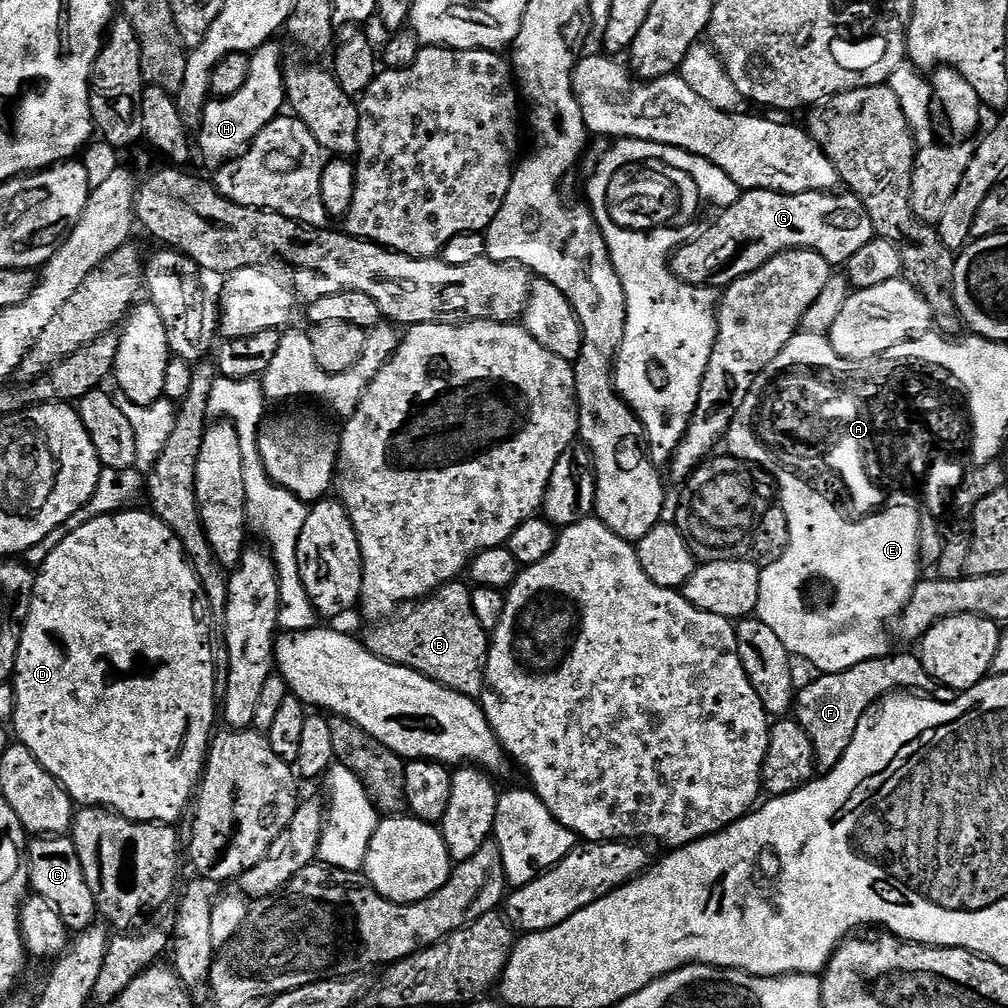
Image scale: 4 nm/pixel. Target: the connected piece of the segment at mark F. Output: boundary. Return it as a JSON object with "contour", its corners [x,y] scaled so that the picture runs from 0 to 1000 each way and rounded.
{"contour":[[[861,667],[827,668],[814,670],[807,679],[802,679],[793,684],[788,695],[788,710],[800,724],[804,736],[808,740],[811,751],[814,755],[822,754],[822,759],[828,760],[835,756],[839,744],[843,744],[847,728],[853,719],[857,707],[857,694],[861,694]]]}

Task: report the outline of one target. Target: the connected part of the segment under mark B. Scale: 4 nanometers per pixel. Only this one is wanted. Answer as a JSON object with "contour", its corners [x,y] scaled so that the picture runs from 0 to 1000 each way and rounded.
{"contour":[[[449,577],[436,584],[428,593],[414,598],[409,605],[406,611],[398,610],[382,618],[380,622],[370,622],[373,624],[363,632],[365,644],[372,651],[379,651],[389,659],[398,659],[418,667],[420,671],[426,671],[428,675],[433,675],[446,685],[457,687],[460,690],[475,691],[482,683],[486,629],[480,624],[478,617],[474,617],[474,609],[470,609],[467,586],[463,582],[460,584],[456,577]]]}

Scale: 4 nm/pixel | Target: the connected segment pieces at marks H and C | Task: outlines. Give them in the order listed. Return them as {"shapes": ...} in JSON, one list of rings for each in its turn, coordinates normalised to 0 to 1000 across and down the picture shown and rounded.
{"shapes":[[[[274,42],[264,43],[249,53],[246,77],[237,90],[223,98],[216,97],[205,102],[194,131],[194,151],[204,166],[216,169],[227,160],[237,158],[250,143],[251,137],[279,114],[278,109],[284,103],[283,74],[277,46]]],[[[63,828],[33,832],[26,841],[26,856],[31,884],[46,891],[46,895],[58,903],[58,911],[62,911],[68,926],[82,927],[96,916],[93,887],[89,887],[85,867],[81,867],[81,855],[77,855],[77,843],[70,831]]]]}

